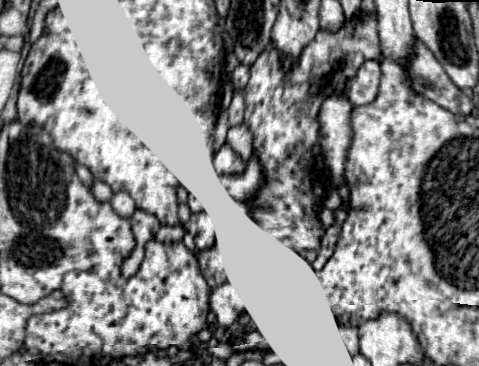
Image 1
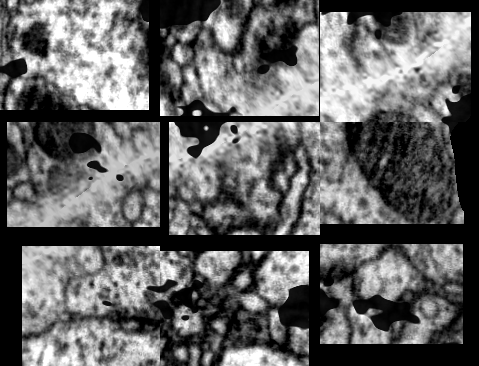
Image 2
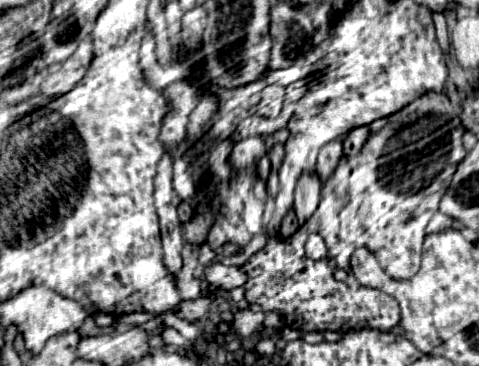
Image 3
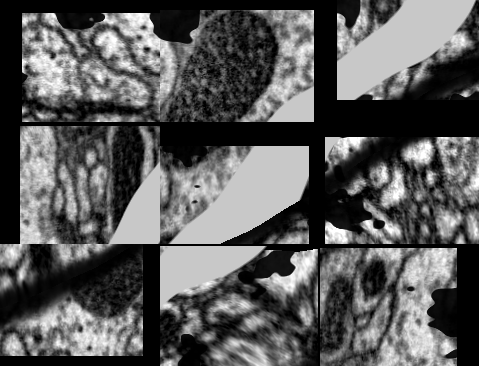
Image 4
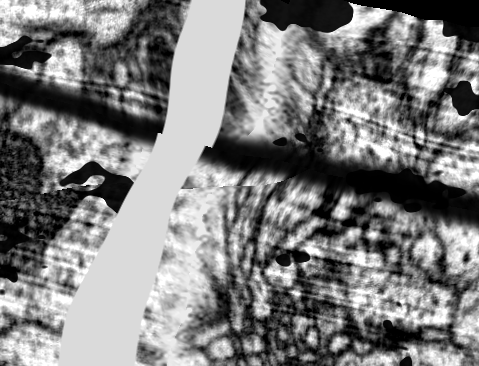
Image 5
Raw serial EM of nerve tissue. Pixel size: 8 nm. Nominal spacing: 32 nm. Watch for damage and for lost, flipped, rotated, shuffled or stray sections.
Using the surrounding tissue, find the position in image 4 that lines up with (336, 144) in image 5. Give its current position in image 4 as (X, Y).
(67, 255)

